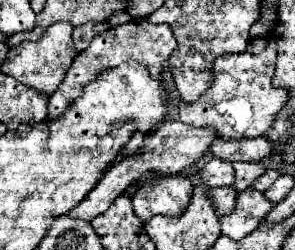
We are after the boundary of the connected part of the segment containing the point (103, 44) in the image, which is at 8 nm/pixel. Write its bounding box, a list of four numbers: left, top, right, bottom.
[48,19,176,119]

